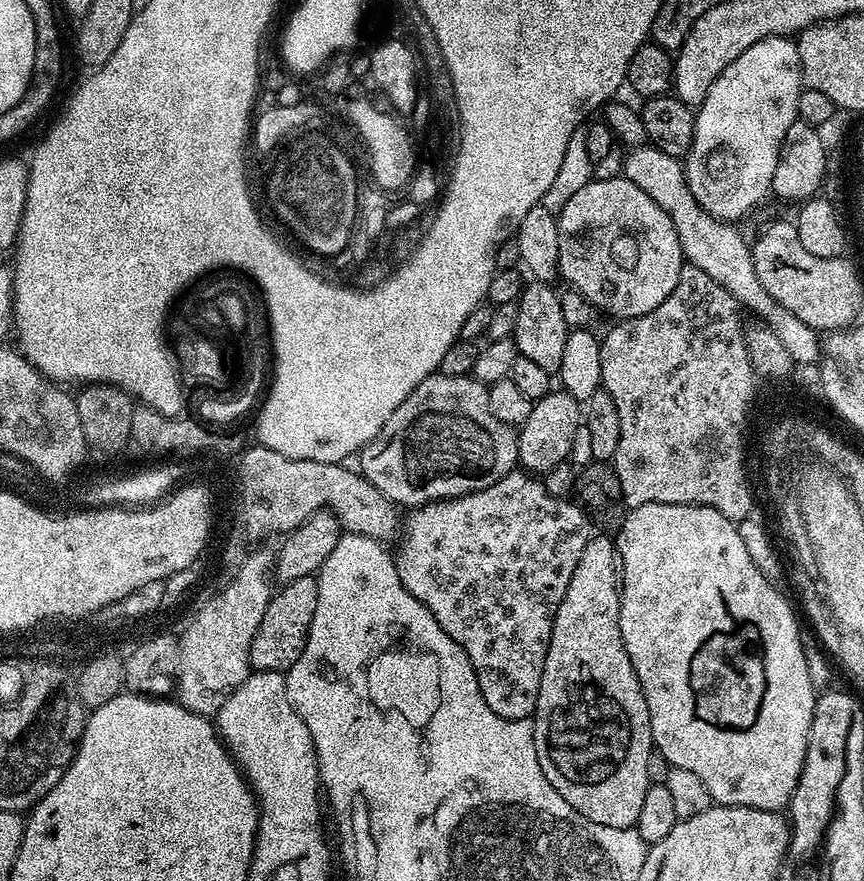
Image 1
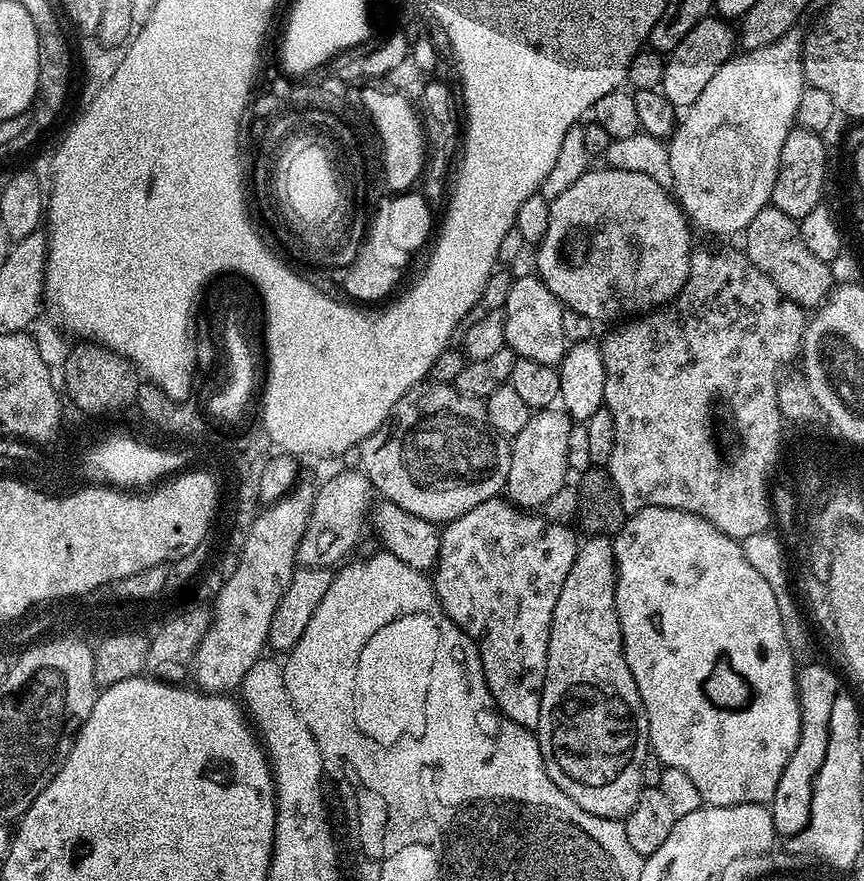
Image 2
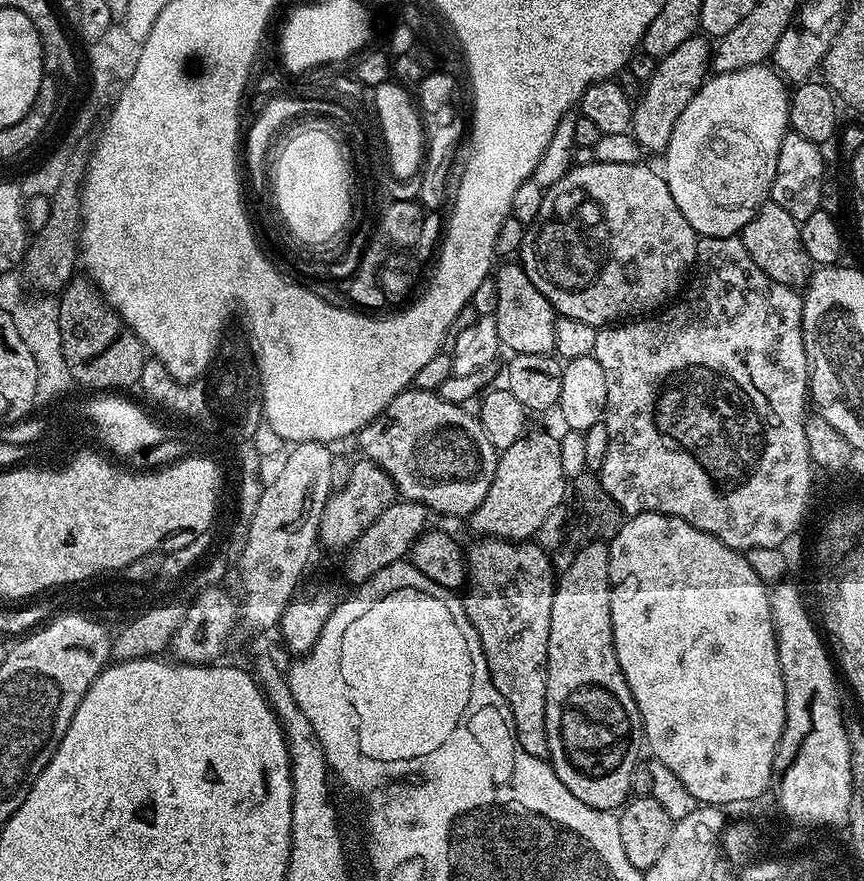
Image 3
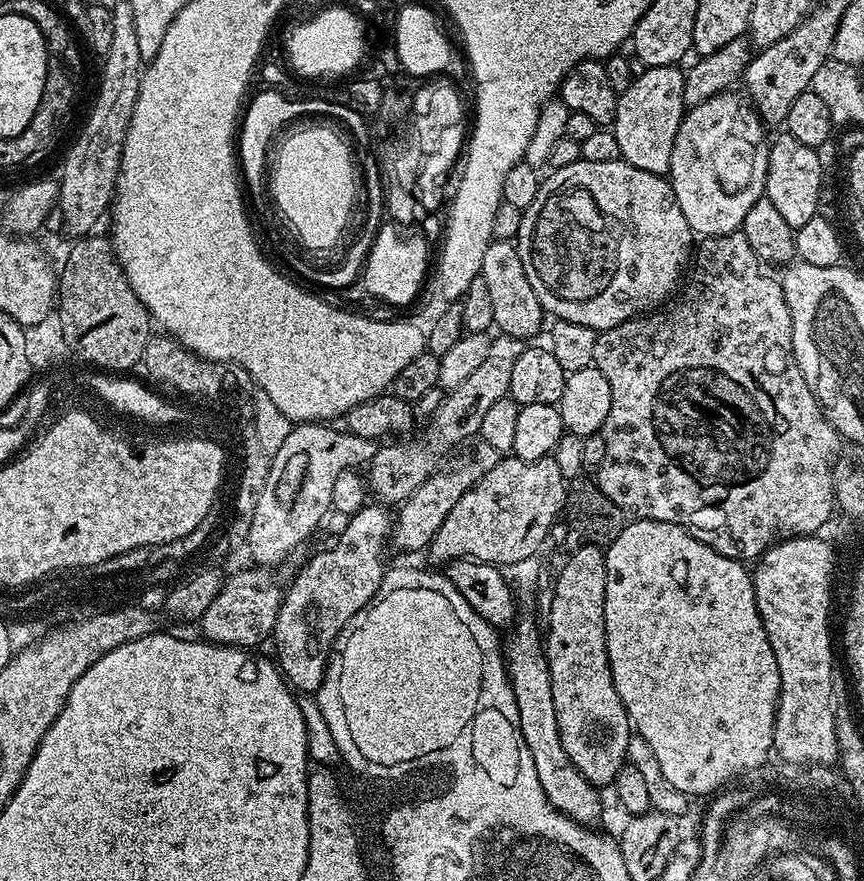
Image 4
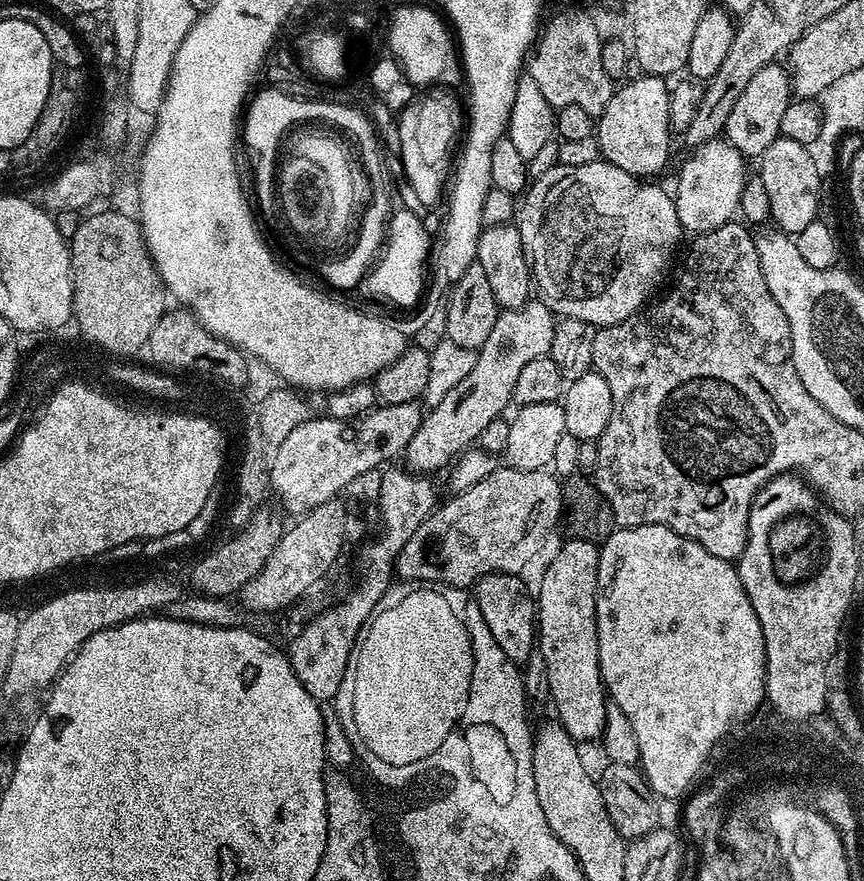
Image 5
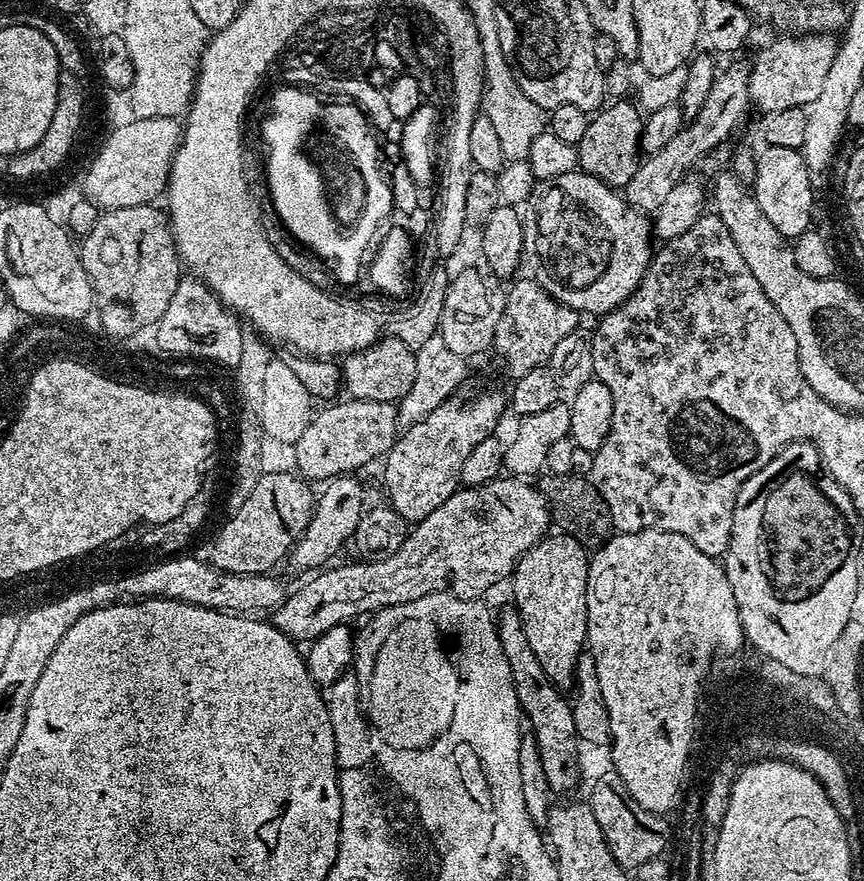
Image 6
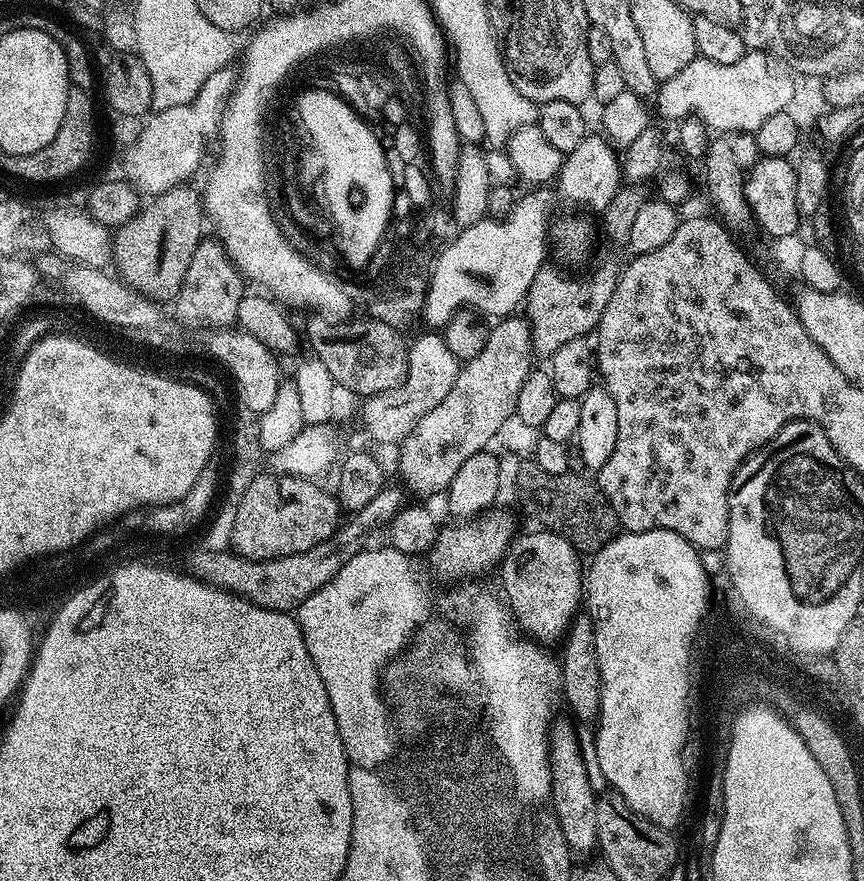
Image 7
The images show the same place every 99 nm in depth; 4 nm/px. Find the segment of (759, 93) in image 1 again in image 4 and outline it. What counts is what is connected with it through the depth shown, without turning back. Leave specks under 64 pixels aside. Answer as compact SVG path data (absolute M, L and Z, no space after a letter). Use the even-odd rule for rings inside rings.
M720 93L689 109L671 151L669 183L693 233L706 238L739 231L747 211L764 196L769 143L750 138L744 108L736 94Z

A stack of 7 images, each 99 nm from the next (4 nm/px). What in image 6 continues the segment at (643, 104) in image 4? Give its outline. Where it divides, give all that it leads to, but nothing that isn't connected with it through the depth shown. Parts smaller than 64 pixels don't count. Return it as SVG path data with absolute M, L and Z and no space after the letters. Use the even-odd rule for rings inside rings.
M620 98L612 102L614 104L609 103L603 110L597 111L589 119L586 134L582 134L582 142L578 145L579 167L613 186L628 184L642 159L645 121L642 119L641 109L635 103L632 105L627 102L627 99Z

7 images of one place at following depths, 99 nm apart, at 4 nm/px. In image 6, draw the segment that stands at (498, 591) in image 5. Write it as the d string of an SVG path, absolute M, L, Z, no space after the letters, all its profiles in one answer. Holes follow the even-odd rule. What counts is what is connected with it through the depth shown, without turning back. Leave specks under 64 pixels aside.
M508 606L498 612L496 633L502 642L502 654L506 654L506 662L510 662L512 685L520 703L520 711L526 717L530 733L537 738L538 754L541 755L546 781L553 793L572 792L580 784L582 741L574 730L574 714L569 697L552 684L550 678L546 678L546 670L538 666L538 658L534 658L534 650L530 650L524 623L515 607Z

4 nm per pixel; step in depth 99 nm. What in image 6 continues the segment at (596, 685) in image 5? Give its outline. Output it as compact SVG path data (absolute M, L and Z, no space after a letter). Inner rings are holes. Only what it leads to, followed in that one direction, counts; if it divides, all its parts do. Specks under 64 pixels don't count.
M563 534L545 535L538 543L516 563L516 571L510 577L514 607L519 612L530 650L538 658L538 666L546 670L546 678L561 690L573 687L576 678L576 663L580 661L588 642L588 615L586 614L586 586L588 585L589 549L579 544L573 536Z

